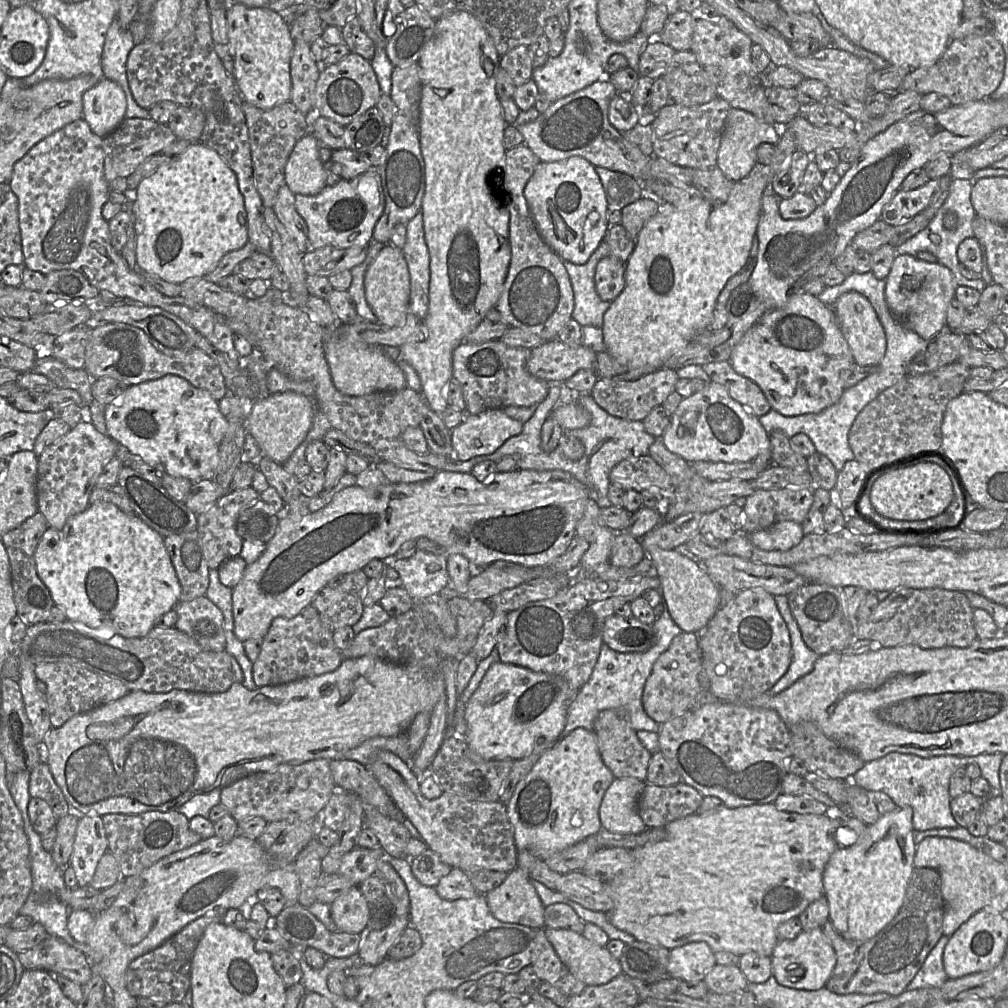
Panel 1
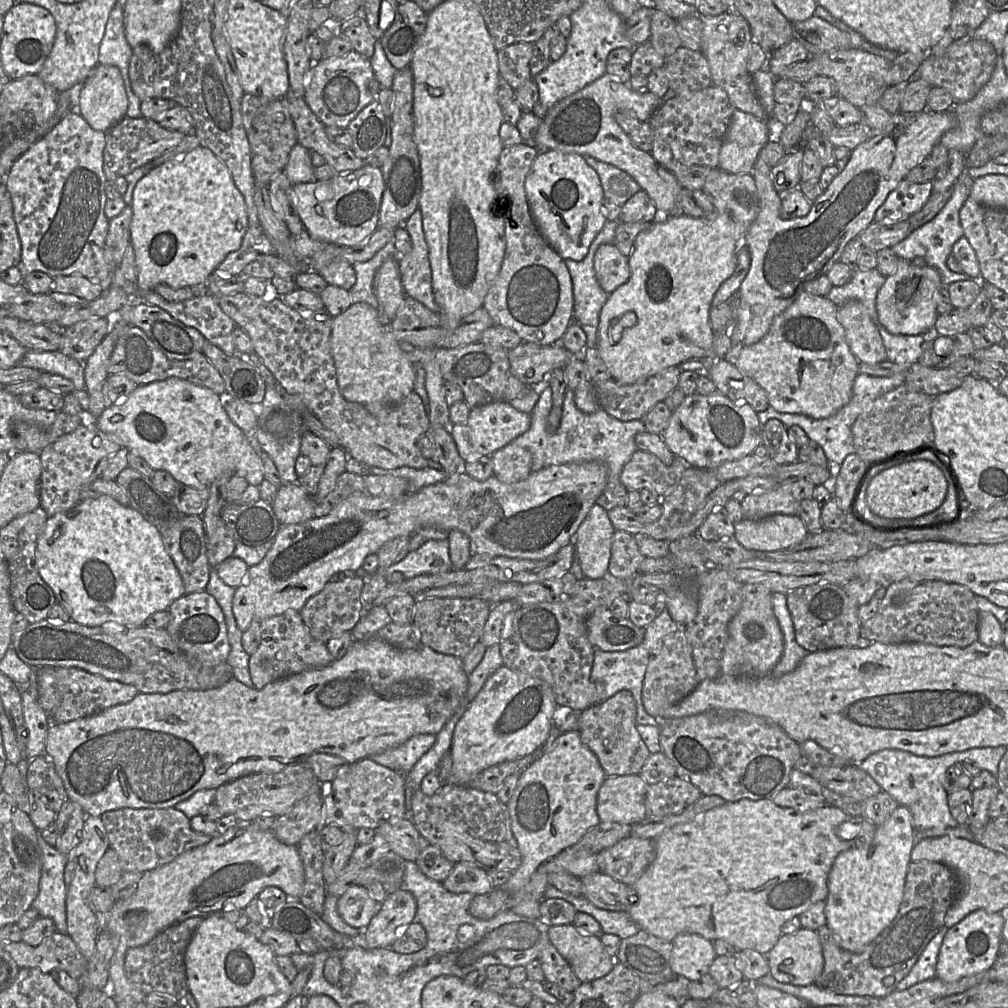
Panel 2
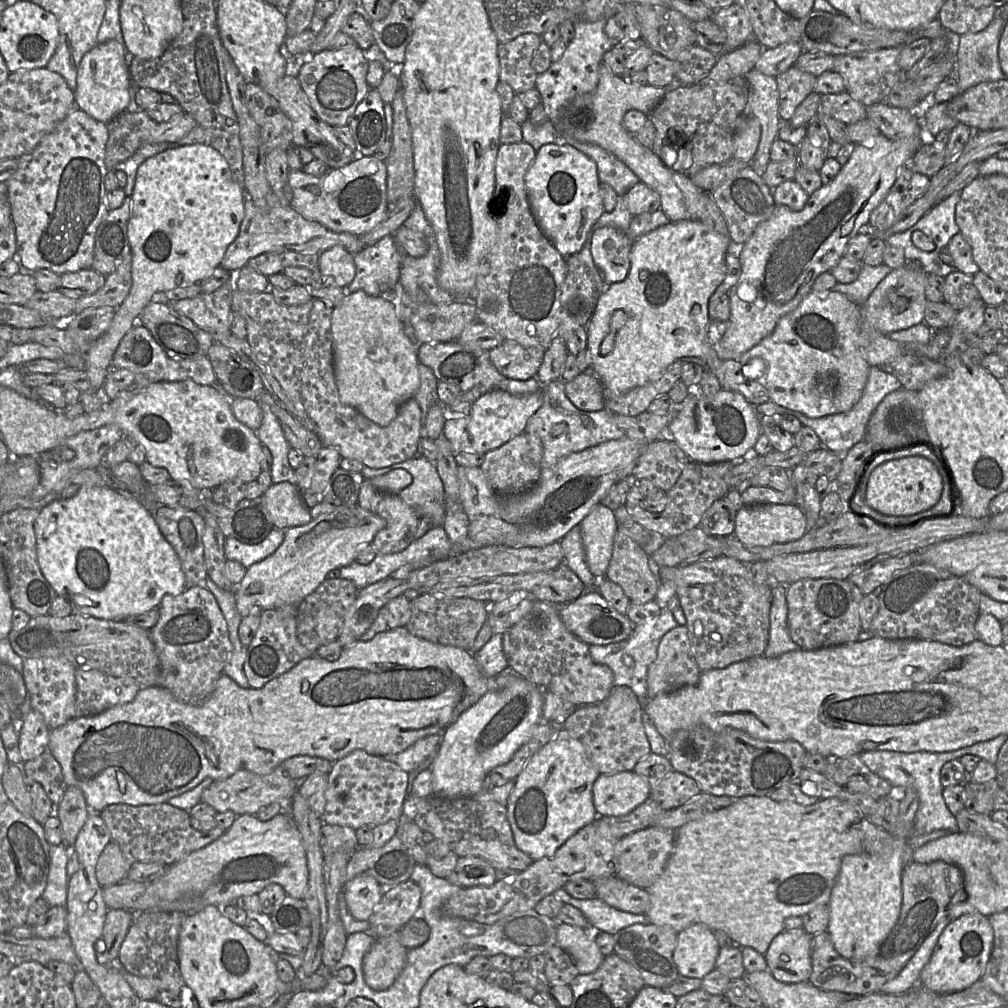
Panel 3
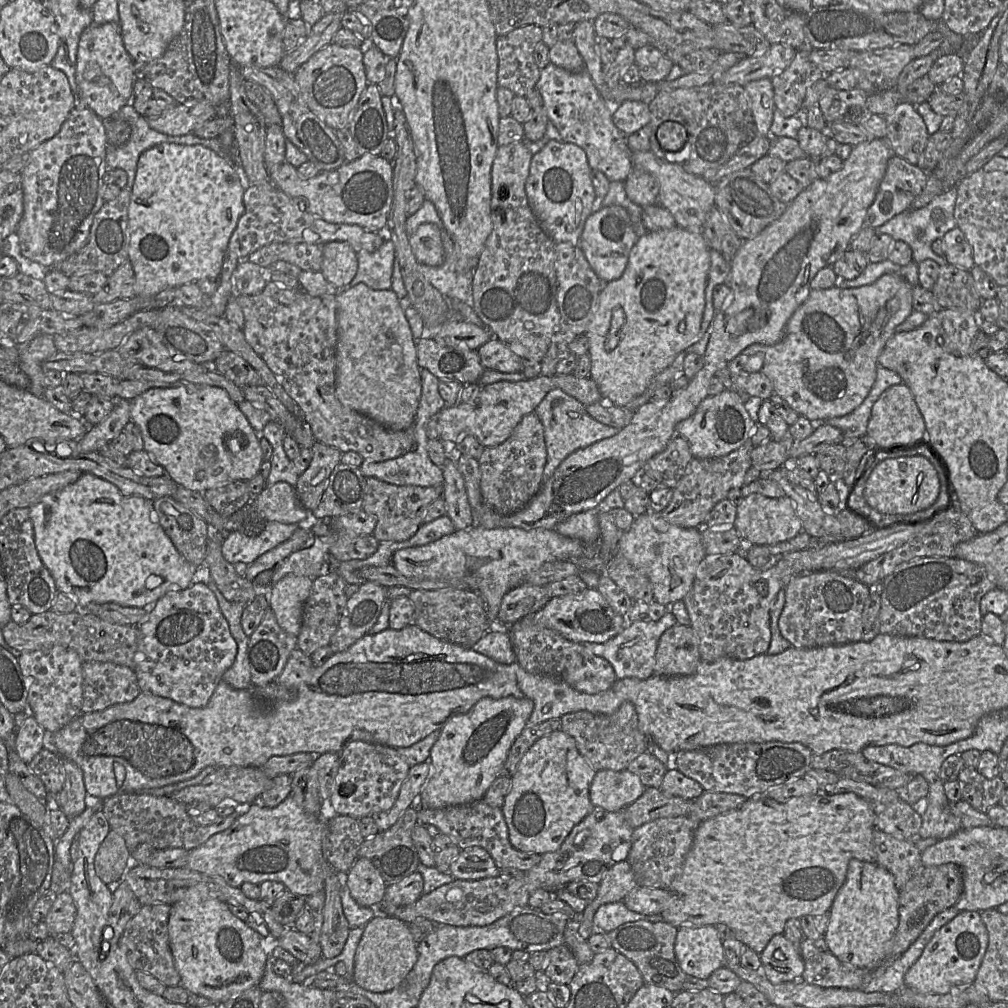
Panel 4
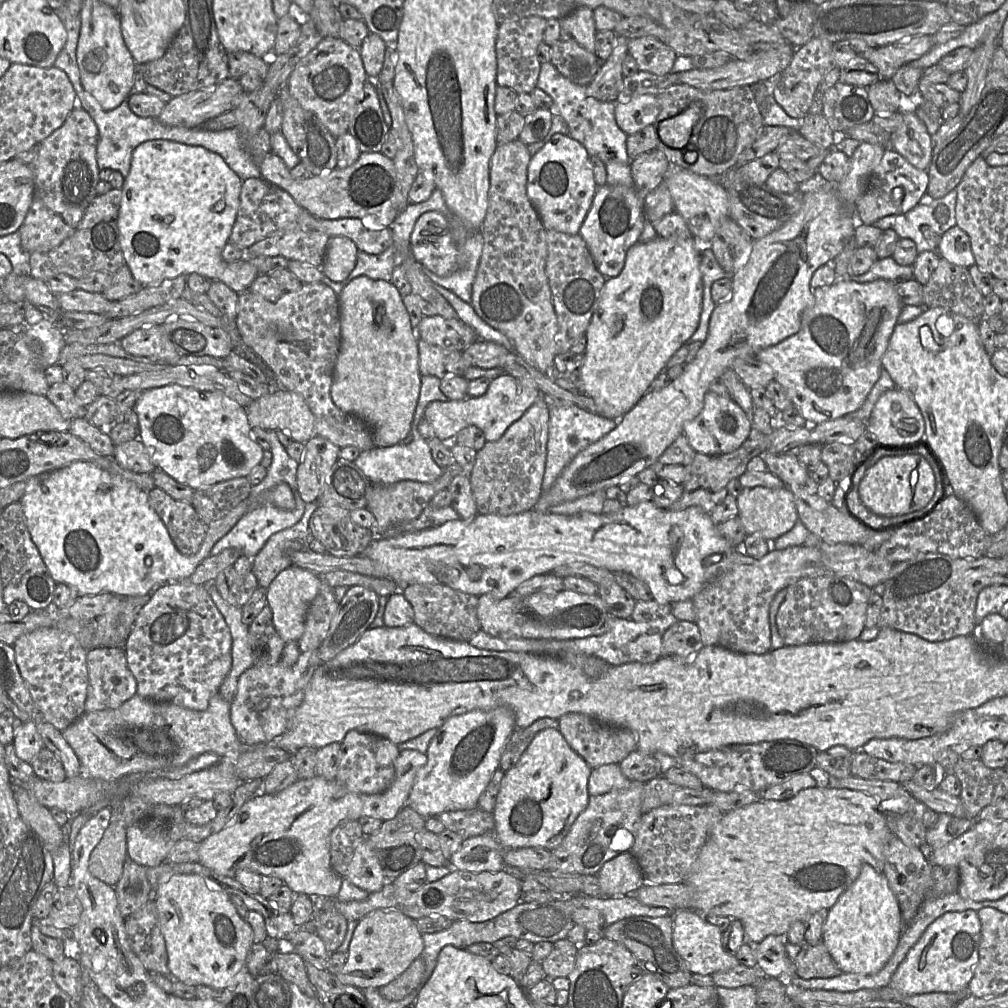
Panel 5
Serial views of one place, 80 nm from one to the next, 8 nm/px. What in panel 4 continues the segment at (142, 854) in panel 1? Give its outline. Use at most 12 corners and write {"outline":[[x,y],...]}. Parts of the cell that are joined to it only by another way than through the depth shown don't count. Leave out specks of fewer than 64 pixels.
{"outline":[[117,794],[102,812],[130,853],[144,843],[190,851],[250,804],[208,826],[166,796]]}

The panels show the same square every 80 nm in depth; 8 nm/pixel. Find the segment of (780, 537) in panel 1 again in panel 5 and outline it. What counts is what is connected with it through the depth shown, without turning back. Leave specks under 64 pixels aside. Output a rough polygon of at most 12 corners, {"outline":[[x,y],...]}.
{"outline":[[743,488],[738,516],[746,534],[768,542],[798,520],[786,488]]}

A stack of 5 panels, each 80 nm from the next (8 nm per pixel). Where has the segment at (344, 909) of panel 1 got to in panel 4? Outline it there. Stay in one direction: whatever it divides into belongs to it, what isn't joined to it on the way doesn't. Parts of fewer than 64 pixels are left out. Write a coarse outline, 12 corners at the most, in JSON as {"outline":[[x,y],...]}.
{"outline":[[358,857],[343,883],[362,907],[379,906],[387,886],[372,862]]}

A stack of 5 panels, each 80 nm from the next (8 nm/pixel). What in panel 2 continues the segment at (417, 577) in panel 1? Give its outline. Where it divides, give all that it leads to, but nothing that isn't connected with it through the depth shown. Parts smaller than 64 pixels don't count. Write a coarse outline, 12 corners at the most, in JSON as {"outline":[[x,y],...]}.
{"outline":[[448,538],[428,540],[386,569],[405,579],[452,569]]}

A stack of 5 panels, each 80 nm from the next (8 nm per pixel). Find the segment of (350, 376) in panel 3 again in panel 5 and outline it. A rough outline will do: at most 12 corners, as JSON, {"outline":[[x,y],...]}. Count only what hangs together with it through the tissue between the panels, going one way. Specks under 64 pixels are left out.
{"outline":[[391,282],[338,295],[331,399],[374,448],[410,435],[419,338]]}

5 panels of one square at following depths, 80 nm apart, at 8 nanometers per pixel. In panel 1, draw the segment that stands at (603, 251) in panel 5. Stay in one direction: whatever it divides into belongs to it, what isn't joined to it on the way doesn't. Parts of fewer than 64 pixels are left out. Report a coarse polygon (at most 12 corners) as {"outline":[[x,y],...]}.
{"outline":[[614,255],[597,264],[600,299],[614,301],[625,288],[626,263]]}

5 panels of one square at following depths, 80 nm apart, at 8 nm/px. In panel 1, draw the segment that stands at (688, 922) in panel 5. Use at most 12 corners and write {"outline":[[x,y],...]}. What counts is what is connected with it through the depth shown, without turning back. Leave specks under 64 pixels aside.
{"outline":[[706,942],[670,950],[667,973],[699,982],[715,965]]}

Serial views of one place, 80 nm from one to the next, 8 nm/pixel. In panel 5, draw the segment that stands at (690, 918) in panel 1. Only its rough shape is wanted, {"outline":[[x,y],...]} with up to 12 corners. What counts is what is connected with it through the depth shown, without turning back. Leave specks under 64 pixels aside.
{"outline":[[817,785],[725,813],[687,909],[747,942],[829,910],[895,835]]}

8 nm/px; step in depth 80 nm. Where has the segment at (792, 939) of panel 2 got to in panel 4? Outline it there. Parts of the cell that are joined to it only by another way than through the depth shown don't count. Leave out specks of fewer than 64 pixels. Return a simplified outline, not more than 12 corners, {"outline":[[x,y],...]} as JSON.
{"outline":[[774,935],[760,958],[773,984],[801,979],[799,946]]}

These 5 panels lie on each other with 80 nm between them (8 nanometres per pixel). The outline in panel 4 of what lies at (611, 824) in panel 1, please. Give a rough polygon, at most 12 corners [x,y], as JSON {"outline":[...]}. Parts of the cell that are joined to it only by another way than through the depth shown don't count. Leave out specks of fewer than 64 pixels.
{"outline":[[598,770],[594,807],[625,810],[646,787],[629,770]]}

